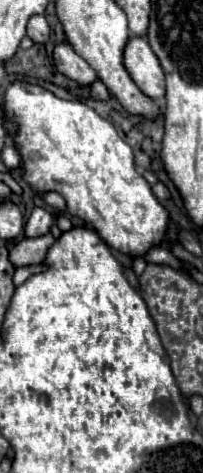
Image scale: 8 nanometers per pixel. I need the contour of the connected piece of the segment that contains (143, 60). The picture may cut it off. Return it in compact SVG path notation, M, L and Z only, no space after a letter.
M134 37L126 45L124 65L132 75L134 83L152 99L164 99L166 83L164 83L164 69L148 45L146 37Z

